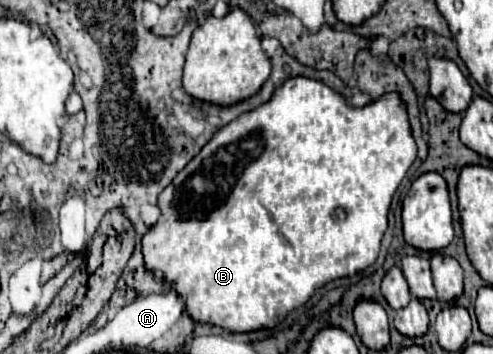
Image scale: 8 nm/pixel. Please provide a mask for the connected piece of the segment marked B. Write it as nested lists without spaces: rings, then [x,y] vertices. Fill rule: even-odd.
[[[308,76],[288,78],[284,80],[282,86],[274,90],[272,98],[266,104],[260,104],[258,108],[244,112],[242,116],[220,128],[212,136],[212,140],[192,158],[192,162],[188,162],[184,170],[176,174],[172,184],[168,184],[162,190],[158,198],[160,218],[142,238],[144,262],[146,266],[150,266],[150,270],[160,270],[166,280],[174,282],[174,288],[178,290],[178,294],[182,294],[186,302],[186,312],[196,322],[222,326],[224,330],[230,332],[252,332],[260,328],[274,328],[290,310],[306,304],[316,288],[324,286],[334,278],[354,274],[374,264],[380,252],[382,236],[388,228],[388,212],[392,196],[400,186],[402,178],[406,176],[408,168],[412,166],[416,152],[418,146],[412,136],[408,108],[398,92],[386,92],[380,98],[372,100],[370,104],[356,108],[348,104],[348,100],[340,92],[336,92],[334,88],[326,86],[320,80]]]

